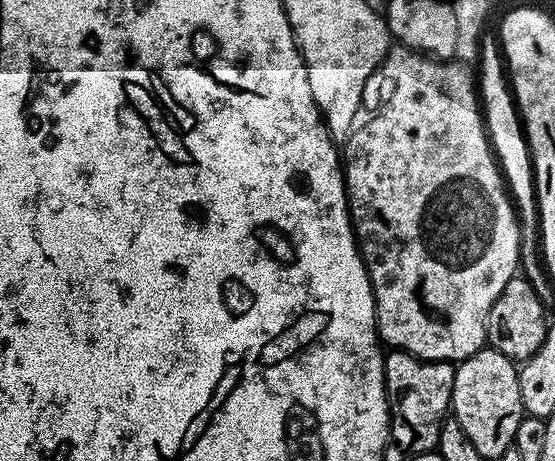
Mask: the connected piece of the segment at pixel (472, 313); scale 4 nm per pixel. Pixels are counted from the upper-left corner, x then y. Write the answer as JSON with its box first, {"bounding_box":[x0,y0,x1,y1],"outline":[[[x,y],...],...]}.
{"bounding_box":[345,45,520,363],"outline":[[[402,45],[392,46],[388,50],[385,68],[387,67],[387,75],[391,78],[391,96],[388,97],[387,104],[364,127],[356,126],[350,132],[346,140],[348,143],[347,155],[345,151],[345,186],[353,234],[363,257],[363,265],[367,268],[367,275],[371,278],[371,290],[375,293],[375,325],[380,340],[388,348],[391,346],[391,349],[414,355],[417,359],[433,363],[451,363],[468,359],[488,342],[485,326],[487,312],[497,301],[505,285],[509,285],[509,281],[516,278],[520,270],[520,238],[513,199],[505,186],[504,176],[488,138],[476,80],[474,78],[471,80],[472,68],[458,61],[439,62],[443,61]]]}

